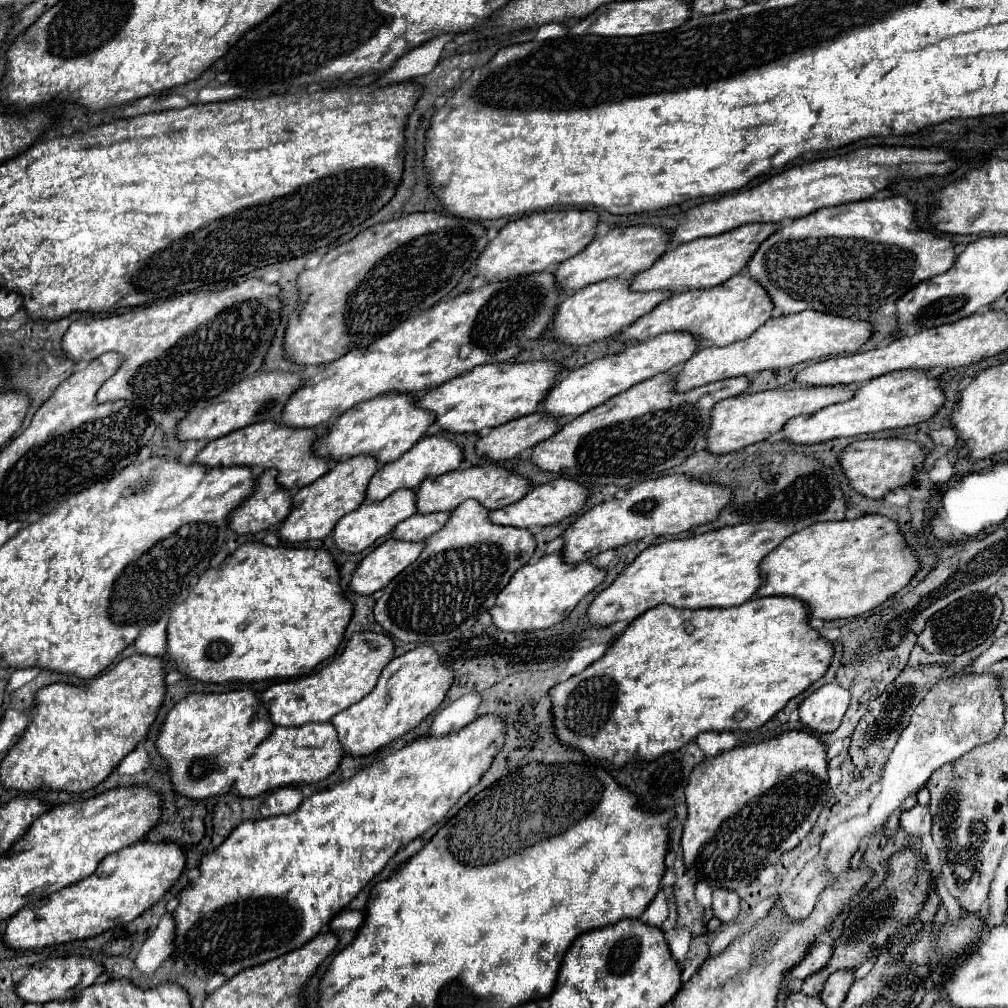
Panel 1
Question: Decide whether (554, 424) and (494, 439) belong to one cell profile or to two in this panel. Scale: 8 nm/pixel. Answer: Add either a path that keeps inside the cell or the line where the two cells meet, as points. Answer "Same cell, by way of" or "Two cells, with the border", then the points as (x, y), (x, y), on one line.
Same cell, by way of (524, 440)

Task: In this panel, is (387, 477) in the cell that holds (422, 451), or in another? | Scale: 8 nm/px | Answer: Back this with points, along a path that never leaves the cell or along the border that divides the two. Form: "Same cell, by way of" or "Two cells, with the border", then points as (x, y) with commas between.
Same cell, by way of (391, 472)

